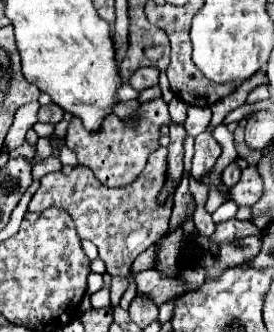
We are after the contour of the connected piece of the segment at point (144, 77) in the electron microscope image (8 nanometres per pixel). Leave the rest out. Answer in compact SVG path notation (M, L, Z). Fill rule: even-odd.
M139 68L133 72L133 76L129 78L129 84L141 92L145 88L151 88L151 86L157 86L159 84L159 70L157 68Z

